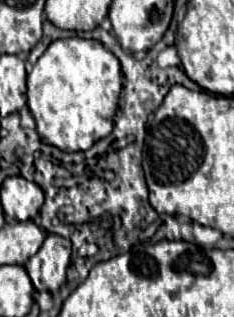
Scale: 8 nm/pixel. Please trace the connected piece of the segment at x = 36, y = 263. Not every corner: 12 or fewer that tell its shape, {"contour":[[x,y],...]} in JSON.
{"contour":[[47,235],[25,264],[37,291],[57,293],[71,261],[71,241]]}

